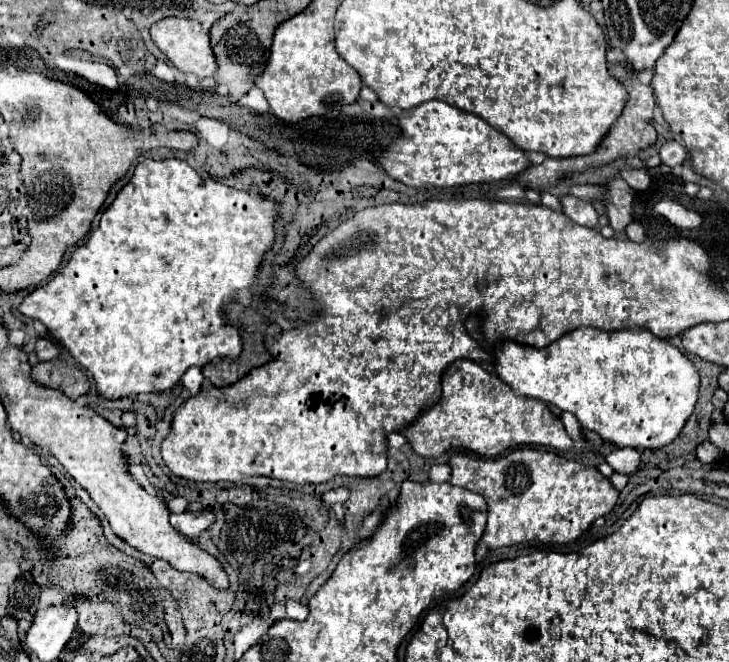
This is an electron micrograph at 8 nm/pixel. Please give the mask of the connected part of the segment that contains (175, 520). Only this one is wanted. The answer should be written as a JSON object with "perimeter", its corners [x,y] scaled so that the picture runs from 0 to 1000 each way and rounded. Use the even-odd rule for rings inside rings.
{"perimeter":[[[269,772],[269,775],[247,775],[247,778],[236,778],[233,781],[233,793],[244,802],[244,805],[250,805],[250,808],[255,808],[258,814],[266,814],[266,811],[272,811],[272,805],[277,805],[277,802],[283,802],[291,790],[294,790],[294,778],[288,775],[288,772]]]}

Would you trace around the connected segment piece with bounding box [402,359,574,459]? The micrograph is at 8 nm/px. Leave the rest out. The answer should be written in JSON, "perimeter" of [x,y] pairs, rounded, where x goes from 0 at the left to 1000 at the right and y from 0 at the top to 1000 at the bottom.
{"perimeter":[[[626,545],[606,569],[606,603],[584,618],[573,636],[551,648],[565,678],[579,690],[606,690],[620,678],[642,678],[658,690],[680,690],[702,672],[757,675],[785,681],[787,666],[771,636],[743,606],[727,606],[700,588],[680,563],[672,563],[650,545]]]}

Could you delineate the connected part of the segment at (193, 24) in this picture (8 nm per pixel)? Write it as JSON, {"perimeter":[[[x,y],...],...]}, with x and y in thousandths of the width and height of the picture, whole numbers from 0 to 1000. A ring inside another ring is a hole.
{"perimeter":[[[230,26],[206,41],[211,68],[236,92],[236,98],[250,110],[266,110],[269,116],[291,116],[296,110],[296,86],[288,71],[288,53],[277,47],[272,32]]]}

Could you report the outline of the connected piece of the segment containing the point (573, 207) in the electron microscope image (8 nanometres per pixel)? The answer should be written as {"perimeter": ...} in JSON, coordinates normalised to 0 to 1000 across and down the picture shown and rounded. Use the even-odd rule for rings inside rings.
{"perimeter":[[[776,295],[771,298],[771,310],[774,310],[774,322],[793,340],[818,346],[820,343],[820,322],[809,307],[801,307],[796,301],[790,301],[787,295]]]}

